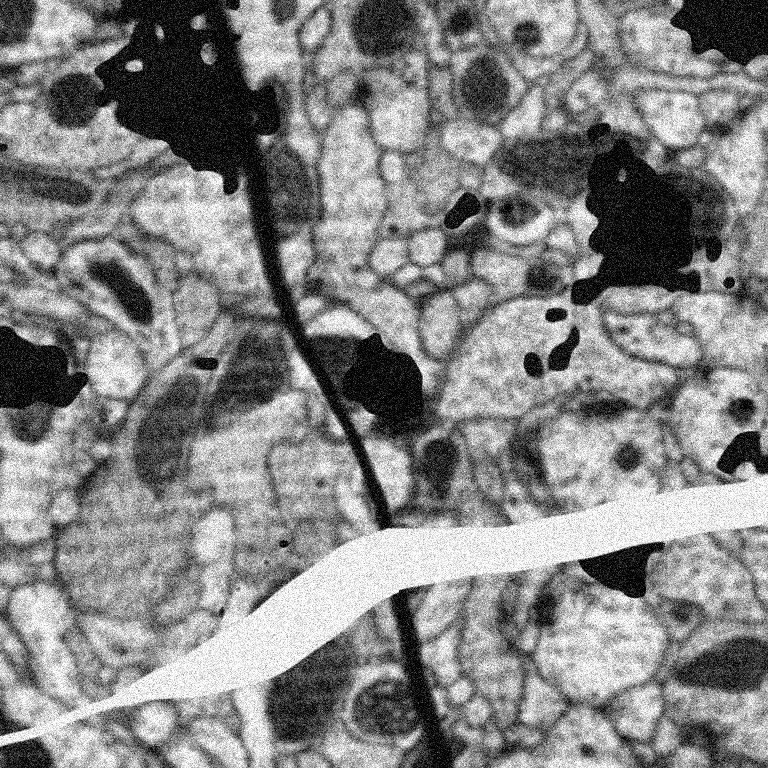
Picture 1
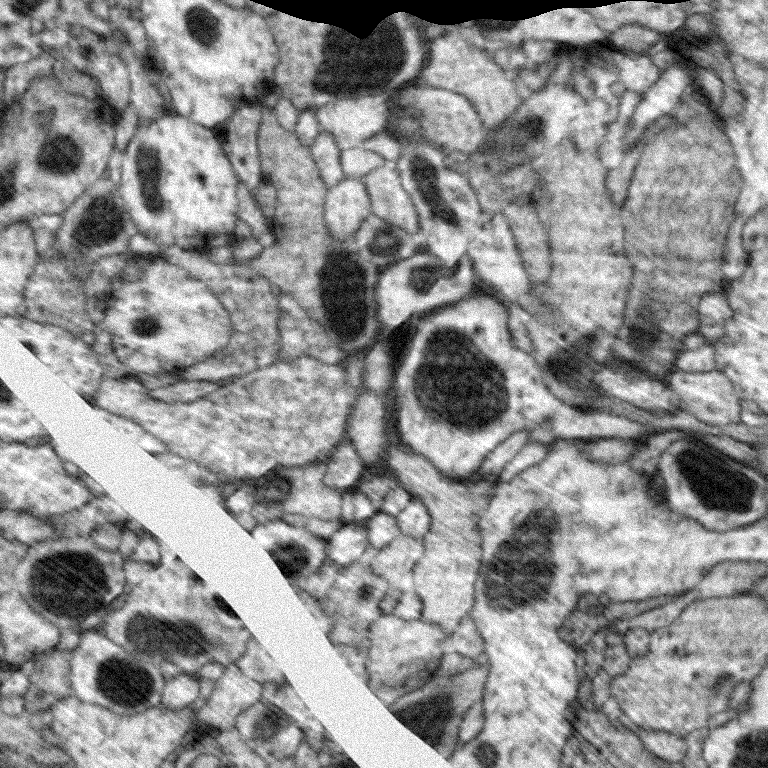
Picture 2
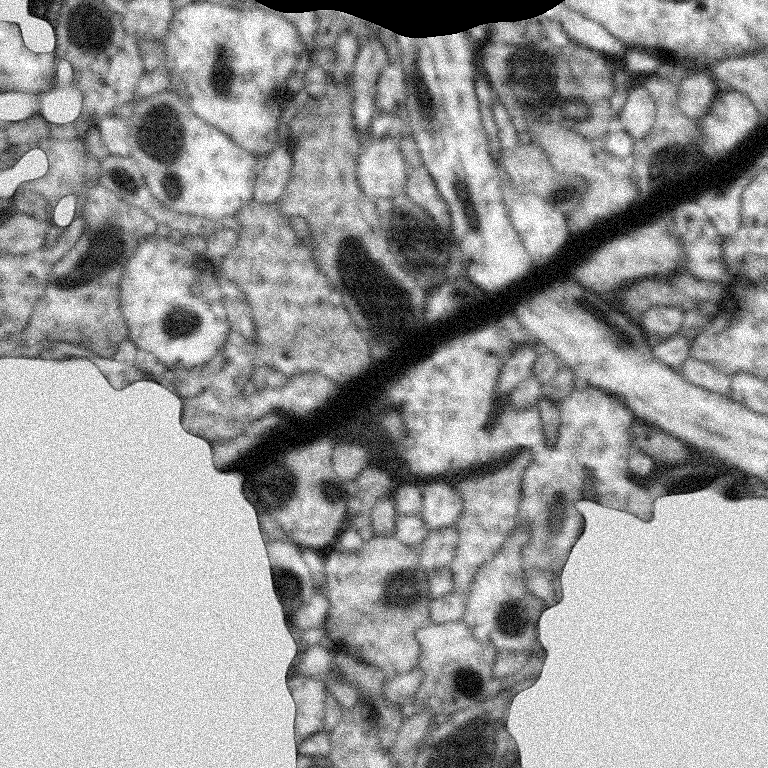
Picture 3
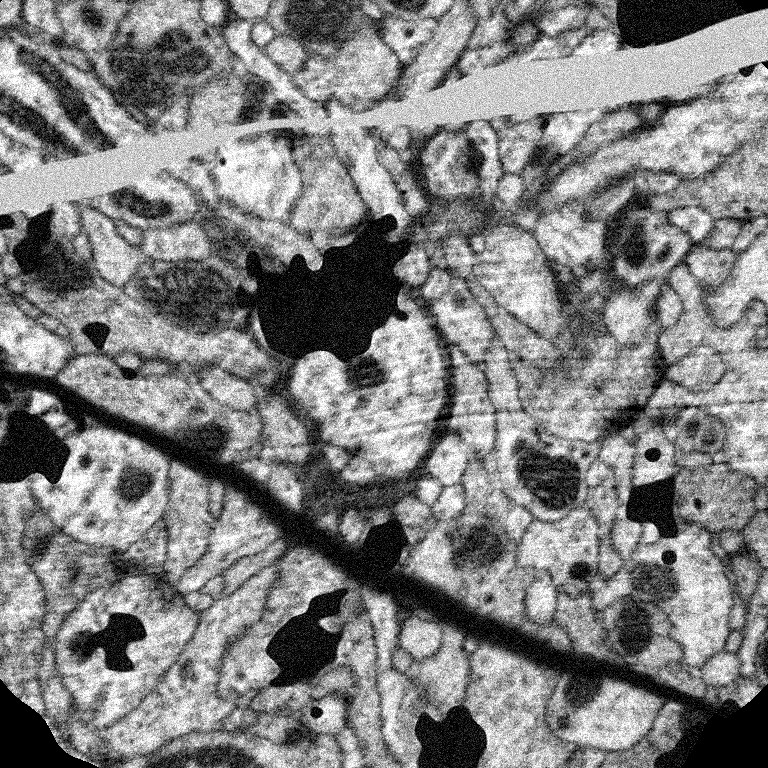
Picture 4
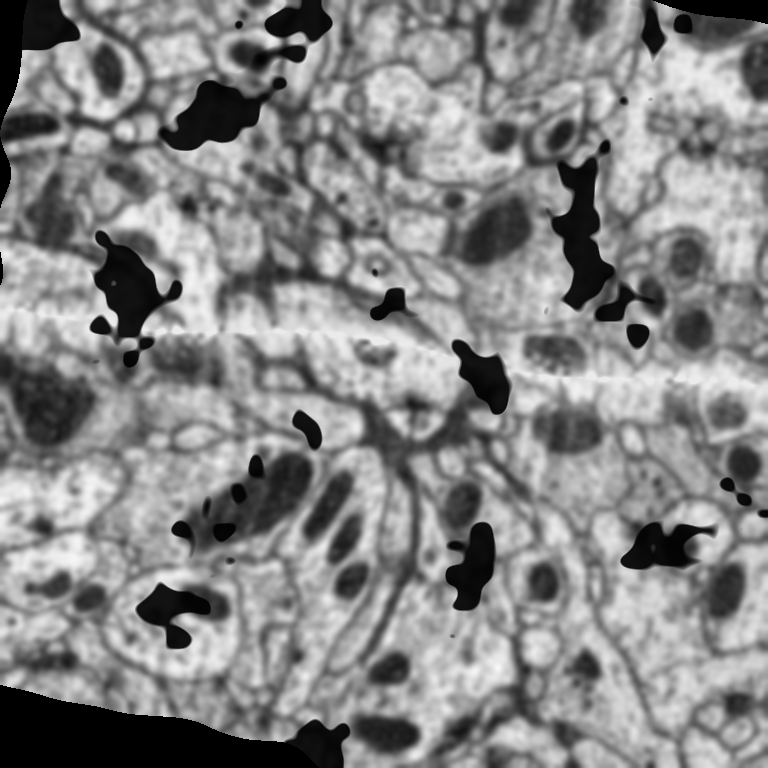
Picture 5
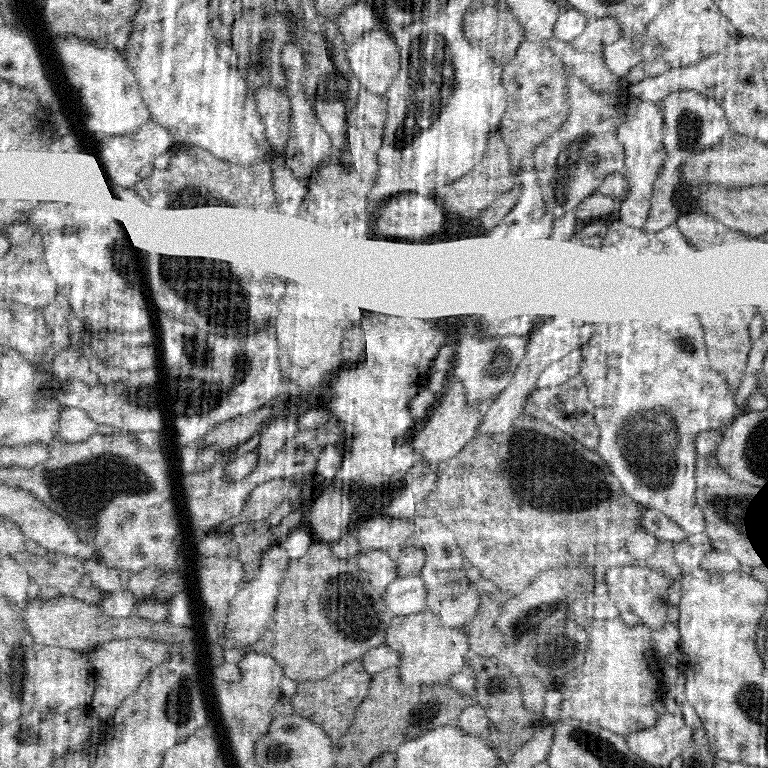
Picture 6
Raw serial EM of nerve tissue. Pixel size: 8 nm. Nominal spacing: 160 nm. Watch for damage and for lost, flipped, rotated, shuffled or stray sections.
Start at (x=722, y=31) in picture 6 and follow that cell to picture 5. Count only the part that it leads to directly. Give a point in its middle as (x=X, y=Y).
(x=166, y=56)

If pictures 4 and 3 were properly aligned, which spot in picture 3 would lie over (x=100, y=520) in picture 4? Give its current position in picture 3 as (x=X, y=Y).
(x=138, y=311)

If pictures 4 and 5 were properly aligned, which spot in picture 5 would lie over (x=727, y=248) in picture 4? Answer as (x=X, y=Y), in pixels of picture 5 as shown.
(x=620, y=84)

